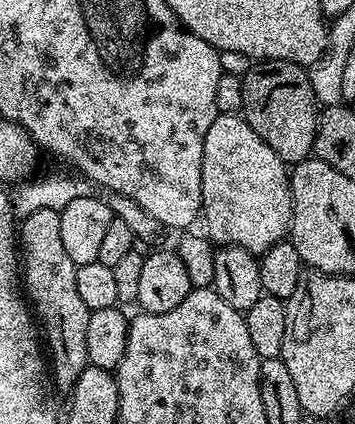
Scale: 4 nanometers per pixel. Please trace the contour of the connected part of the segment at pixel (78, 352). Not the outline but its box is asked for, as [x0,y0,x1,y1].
[19,209,90,389]

